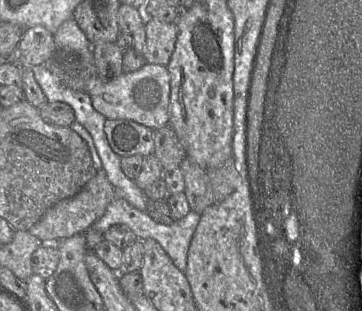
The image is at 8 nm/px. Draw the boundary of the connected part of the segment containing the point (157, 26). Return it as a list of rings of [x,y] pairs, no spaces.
[[[151,18],[146,24],[146,46],[143,56],[148,63],[167,66],[178,37],[176,23]]]

